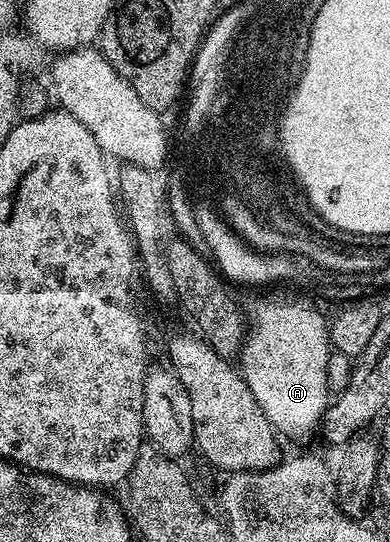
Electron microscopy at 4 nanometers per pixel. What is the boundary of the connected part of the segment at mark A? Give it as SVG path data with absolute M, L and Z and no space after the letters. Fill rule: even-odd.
M290 299L258 304L238 354L240 374L257 405L283 438L304 439L321 424L328 397L329 324L316 309Z

